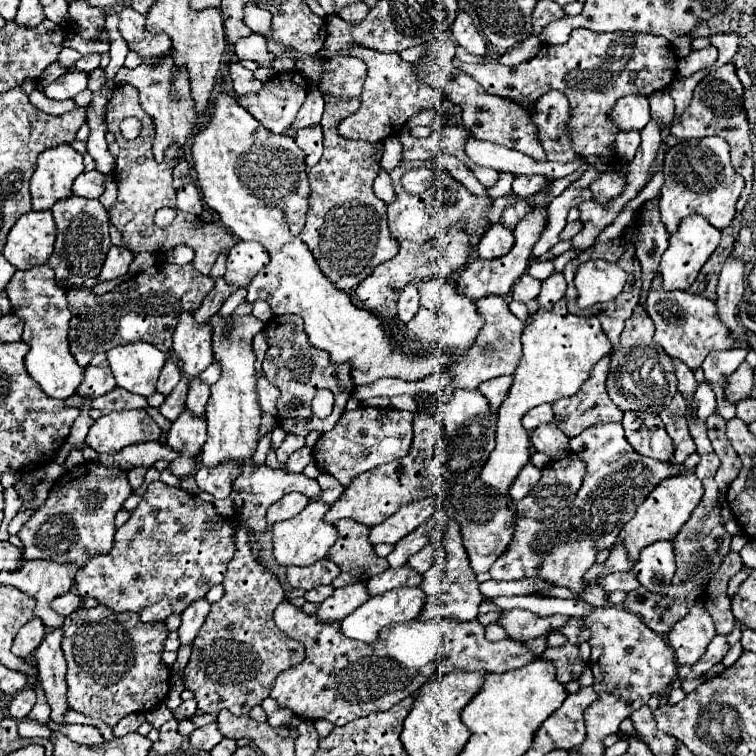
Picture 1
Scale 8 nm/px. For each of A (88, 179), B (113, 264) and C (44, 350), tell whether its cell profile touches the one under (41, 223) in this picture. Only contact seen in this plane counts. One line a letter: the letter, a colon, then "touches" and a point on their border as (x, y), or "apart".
A: apart
B: apart
C: touches (31, 266)

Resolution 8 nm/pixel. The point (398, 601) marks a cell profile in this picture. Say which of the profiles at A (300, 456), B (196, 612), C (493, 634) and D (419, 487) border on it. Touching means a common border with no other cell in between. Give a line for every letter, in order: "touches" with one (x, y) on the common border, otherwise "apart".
A: apart
B: apart
C: apart
D: apart

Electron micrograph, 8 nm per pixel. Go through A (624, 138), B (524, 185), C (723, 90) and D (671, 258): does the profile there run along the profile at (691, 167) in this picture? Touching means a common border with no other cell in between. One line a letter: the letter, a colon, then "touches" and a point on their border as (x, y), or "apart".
A: apart
B: apart
C: touches (730, 159)
D: touches (701, 216)

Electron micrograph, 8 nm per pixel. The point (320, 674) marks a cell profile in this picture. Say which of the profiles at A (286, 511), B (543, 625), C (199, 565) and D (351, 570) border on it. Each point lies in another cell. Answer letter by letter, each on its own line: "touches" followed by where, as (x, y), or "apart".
A: apart
B: touches (517, 640)
C: apart
D: apart

